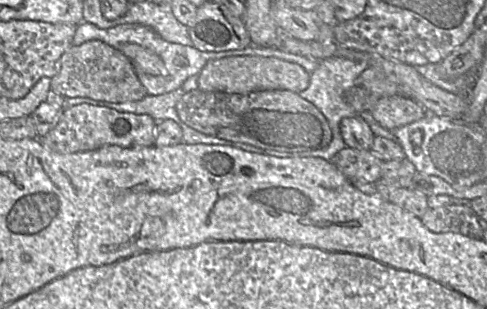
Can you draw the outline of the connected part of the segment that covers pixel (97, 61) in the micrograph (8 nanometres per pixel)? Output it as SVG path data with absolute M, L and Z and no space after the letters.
M99 40L67 48L61 56L60 71L50 79L50 89L63 97L88 97L99 101L124 103L138 101L148 95L129 58Z

